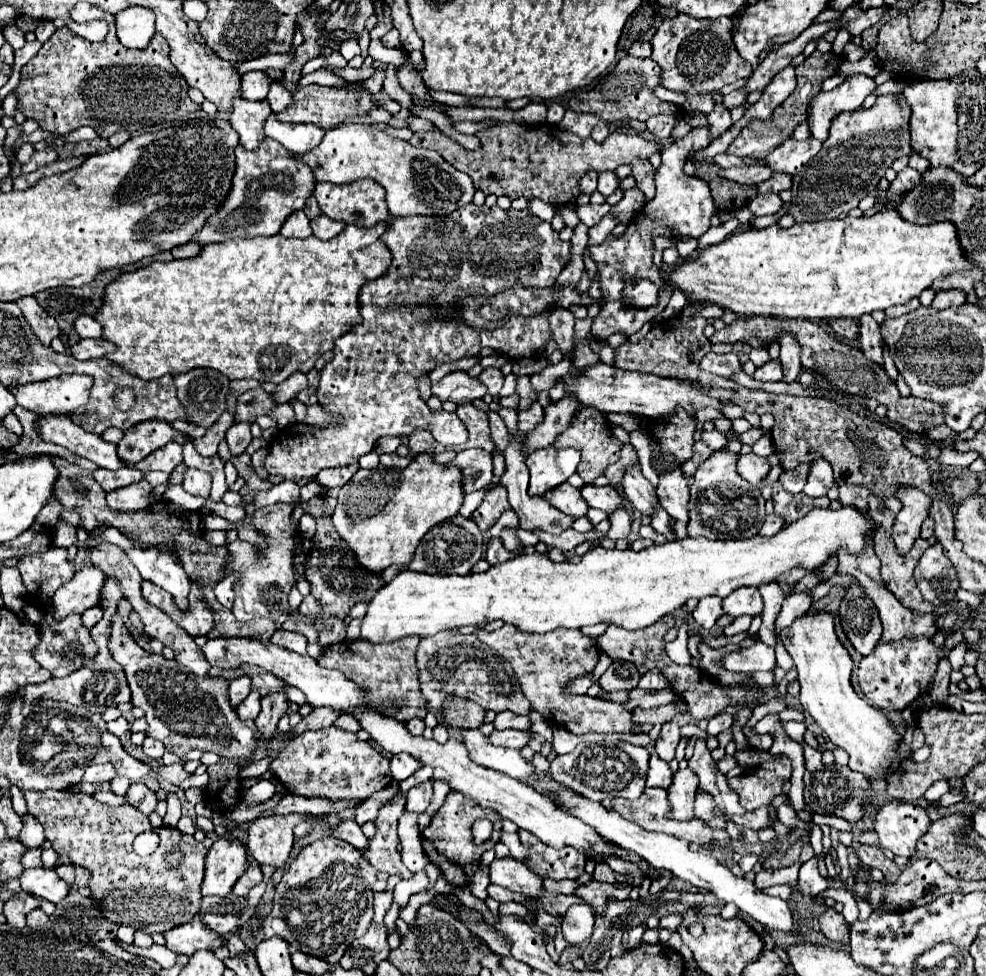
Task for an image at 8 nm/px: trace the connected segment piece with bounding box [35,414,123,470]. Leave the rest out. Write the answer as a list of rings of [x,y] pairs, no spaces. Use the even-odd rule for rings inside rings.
[[[45,414],[37,416],[37,434],[45,442],[65,446],[73,454],[95,462],[99,468],[119,470],[123,462],[117,456],[115,444],[105,442],[97,434],[87,434],[81,426],[73,424],[67,414]]]

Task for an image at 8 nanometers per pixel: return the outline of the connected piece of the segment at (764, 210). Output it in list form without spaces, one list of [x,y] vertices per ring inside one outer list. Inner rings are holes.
[[[767,192],[767,194],[757,194],[757,196],[749,202],[749,208],[751,208],[753,216],[775,214],[781,206],[783,206],[783,200],[779,198],[779,194],[773,194],[773,192]]]

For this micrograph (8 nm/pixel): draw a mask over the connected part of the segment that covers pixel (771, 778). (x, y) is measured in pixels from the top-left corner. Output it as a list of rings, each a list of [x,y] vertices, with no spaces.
[[[773,758],[763,762],[735,778],[729,778],[731,790],[737,792],[739,802],[745,810],[769,806],[775,796],[781,794],[783,784],[791,778],[791,760]]]

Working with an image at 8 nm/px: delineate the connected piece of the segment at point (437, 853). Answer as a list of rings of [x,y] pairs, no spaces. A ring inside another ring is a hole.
[[[451,790],[445,804],[439,808],[439,812],[433,816],[431,824],[421,832],[423,838],[423,852],[429,858],[429,862],[433,862],[435,866],[441,868],[443,876],[447,878],[447,882],[455,884],[455,886],[469,886],[471,878],[475,874],[475,870],[479,868],[481,856],[485,852],[485,846],[477,846],[473,842],[473,834],[471,834],[471,826],[475,820],[479,818],[491,818],[491,822],[495,822],[493,828],[493,838],[495,842],[499,842],[501,836],[501,822],[499,822],[499,814],[495,814],[495,810],[487,810],[481,808],[475,800],[467,798],[465,794]]]

